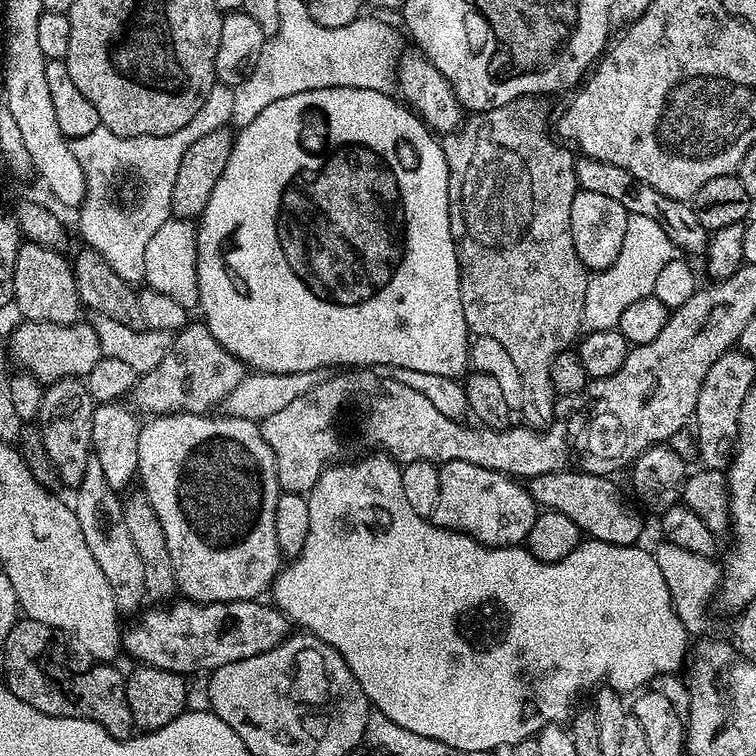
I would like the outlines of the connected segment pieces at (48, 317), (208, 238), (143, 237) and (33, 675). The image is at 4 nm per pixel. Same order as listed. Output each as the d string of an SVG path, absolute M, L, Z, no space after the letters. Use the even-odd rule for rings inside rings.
M35 242L21 243L14 262L14 308L21 312L25 321L45 320L51 324L75 324L81 319L82 305L76 276L72 273L72 265L60 257L61 253L54 248L47 248Z
M323 88L323 89L322 89L322 90L306 90L306 91L305 91L305 92L303 92L303 93L302 93L302 94L290 94L290 95L289 95L289 96L288 96L288 97L286 97L286 98L278 98L278 102L270 102L270 106L269 106L269 107L268 107L268 108L267 108L267 109L266 109L266 110L262 110L262 114L261 114L261 115L260 115L260 116L256 116L256 117L255 117L255 118L254 118L254 122L250 122L250 123L249 123L249 124L248 124L248 125L247 125L247 126L246 126L246 127L245 127L245 128L242 128L242 129L239 129L239 131L237 131L237 132L236 132L236 133L235 133L235 136L234 136L234 139L233 139L233 142L232 142L232 149L231 149L231 150L230 150L230 158L229 158L229 159L228 159L228 161L227 161L227 162L226 162L226 168L225 168L225 169L224 169L224 170L222 170L222 176L221 176L221 177L220 177L220 178L218 178L218 184L217 184L217 185L216 185L216 186L214 186L214 190L213 190L213 191L212 191L212 193L211 193L211 194L210 194L210 200L209 200L209 201L208 201L208 202L206 202L206 206L205 206L205 207L204 207L204 215L203 215L203 216L201 216L201 217L199 217L199 220L198 220L198 227L197 227L197 229L196 229L196 241L197 241L197 242L198 242L198 294L199 294L199 295L200 295L200 302L199 302L199 305L198 305L198 308L199 308L199 311L201 311L201 310L202 310L202 311L204 311L204 316L202 316L202 320L203 320L203 323L205 323L205 324L207 324L207 325L208 325L208 329L209 329L209 330L210 330L210 334L214 334L214 338L218 338L218 342L219 342L219 343L220 343L220 345L222 345L222 347L223 347L223 348L225 348L225 350L227 350L227 351L228 351L228 352L229 352L229 353L230 353L230 354L234 354L234 355L235 355L235 356L237 356L237 357L238 357L238 359L239 359L239 360L240 360L240 361L242 361L242 363L244 363L244 365L245 365L245 366L247 366L247 367L248 367L248 368L249 368L249 369L252 369L252 370L255 370L255 371L257 371L257 372L273 372L273 373L274 373L274 374L288 374L288 373L290 373L290 372L315 372L315 371L317 371L317 370L332 370L332 369L328 369L328 368L332 368L332 367L334 367L334 366L335 366L335 364L344 364L344 365L340 365L340 366L380 366L380 365L376 365L376 364L388 364L388 365L387 365L387 367L388 367L388 368L389 368L389 369L393 369L393 368L396 368L396 367L406 367L406 368L407 368L407 370L418 370L418 371L421 371L421 372L423 372L423 373L427 373L427 374L440 374L440 375L446 375L446 376L451 376L451 377L455 377L455 378L460 378L460 377L463 377L463 376L464 376L464 375L465 375L465 373L467 373L467 372L468 372L468 371L469 371L469 368L470 368L470 365L469 365L469 362L468 362L468 345L469 345L469 343L470 343L470 333L469 333L469 330L468 330L468 323L467 323L467 322L466 322L466 318L465 318L465 317L464 317L464 315L463 315L463 314L462 314L462 298L461 298L461 297L460 297L460 267L459 267L459 266L458 266L458 260L459 260L459 254L458 254L458 253L457 253L457 252L456 252L456 243L455 243L455 242L454 242L454 238L453 238L453 237L452 237L452 231L451 231L451 230L450 230L450 194L449 194L449 193L448 193L448 167L447 167L447 166L446 166L446 154L445 154L445 153L444 153L444 145L443 145L443 143L441 143L441 141L440 141L440 140L439 140L439 139L437 139L437 137L436 137L436 136L435 136L435 135L434 135L434 133L433 133L433 131L432 131L432 129L431 129L431 128L429 128L429 127L428 127L428 125L427 125L427 124L425 124L425 123L424 123L424 121L423 121L423 120L421 120L421 119L420 119L420 117L419 117L419 116L417 116L417 115L416 115L416 113L415 113L415 111L413 111L413 109L411 109L411 108L409 108L409 107L407 107L407 106L405 106L405 105L404 105L404 104L403 104L403 103L401 103L401 101L400 101L400 100L399 100L399 99L396 99L396 100L397 100L397 101L396 101L396 100L391 100L391 99L392 99L392 98L393 98L393 97L392 97L392 96L391 96L391 95L389 95L389 93L387 93L387 92L375 92L375 91L374 91L374 90L362 90L362 89L361 89L361 88Z
M215 83L202 102L202 110L182 126L182 130L174 130L174 134L165 136L119 136L106 127L95 128L90 134L71 141L72 153L82 166L82 174L86 178L84 203L79 205L80 236L87 247L98 250L118 278L131 284L141 283L145 274L146 245L154 233L162 226L162 222L171 217L172 195L174 194L174 178L178 178L178 166L182 166L182 154L198 142L206 134L225 127L234 114L234 91L229 85Z
M17 619L16 625L2 642L4 648L4 680L9 692L34 710L58 718L89 720L102 726L116 740L130 740L136 723L126 702L125 673L111 663L96 662L85 672L71 672L68 656L59 644L57 633L42 622Z

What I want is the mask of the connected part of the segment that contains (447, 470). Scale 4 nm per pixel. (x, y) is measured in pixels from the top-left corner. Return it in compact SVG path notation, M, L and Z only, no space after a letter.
M451 460L439 465L439 469L438 506L434 506L430 517L436 527L448 528L452 532L464 532L487 548L510 548L523 545L527 541L530 526L534 526L538 515L538 505L533 502L532 495L519 479L509 476L506 472L474 466L474 462Z

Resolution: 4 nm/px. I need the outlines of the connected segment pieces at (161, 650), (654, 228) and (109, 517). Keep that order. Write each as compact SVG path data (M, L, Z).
M180 598L167 606L152 606L148 613L137 615L133 619L137 620L123 629L123 651L129 652L141 665L181 674L215 670L222 664L266 654L266 650L274 650L274 646L288 639L290 621L271 603L260 603L264 602L254 599L198 604L195 600Z
M629 214L626 235L618 258L608 268L595 271L587 282L583 329L587 332L617 327L624 309L640 298L653 295L656 279L677 257L678 249L662 226L642 214Z
M96 459L89 460L86 474L75 492L74 511L78 518L78 526L82 526L82 534L86 537L86 546L90 546L90 554L94 554L94 562L98 562L102 574L106 574L106 582L110 582L117 609L124 614L139 613L140 603L145 603L146 600L142 562L138 559L138 549L126 530L121 497L117 489L112 488L110 482L106 482L106 474L102 474L102 466L98 466Z

